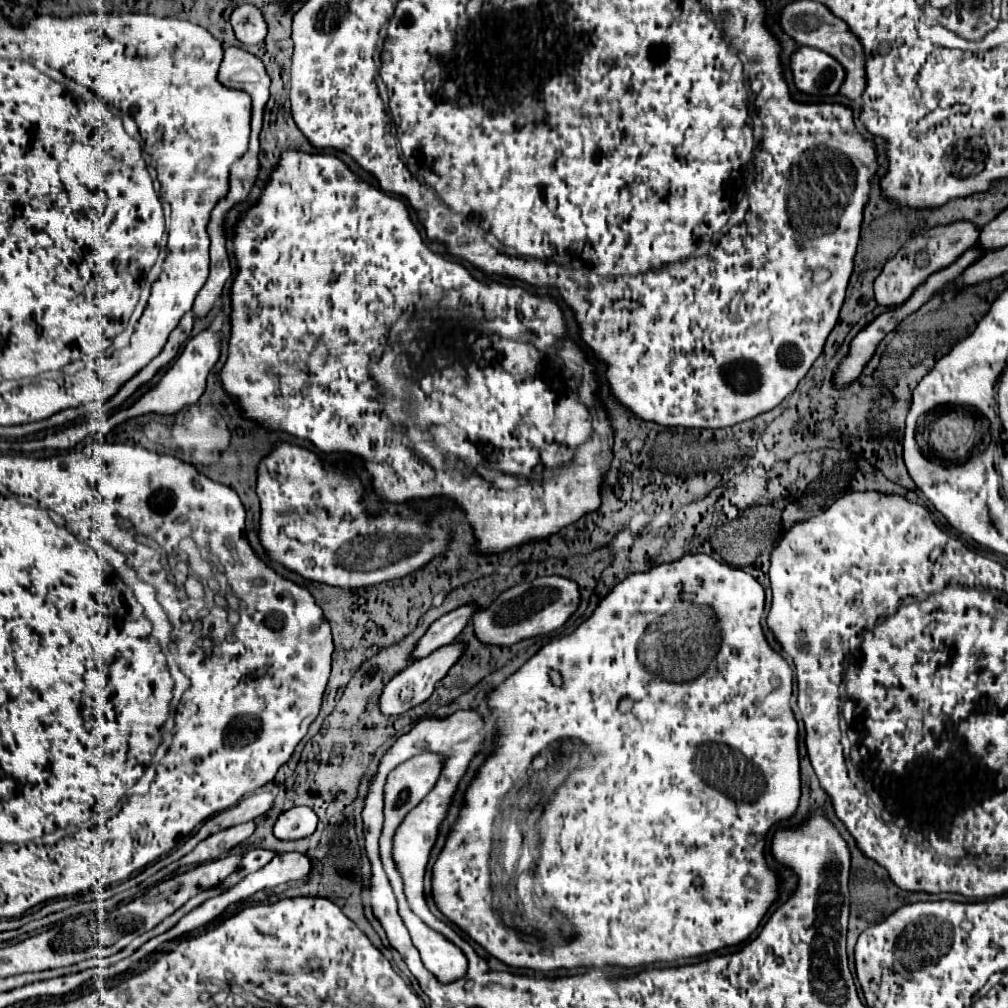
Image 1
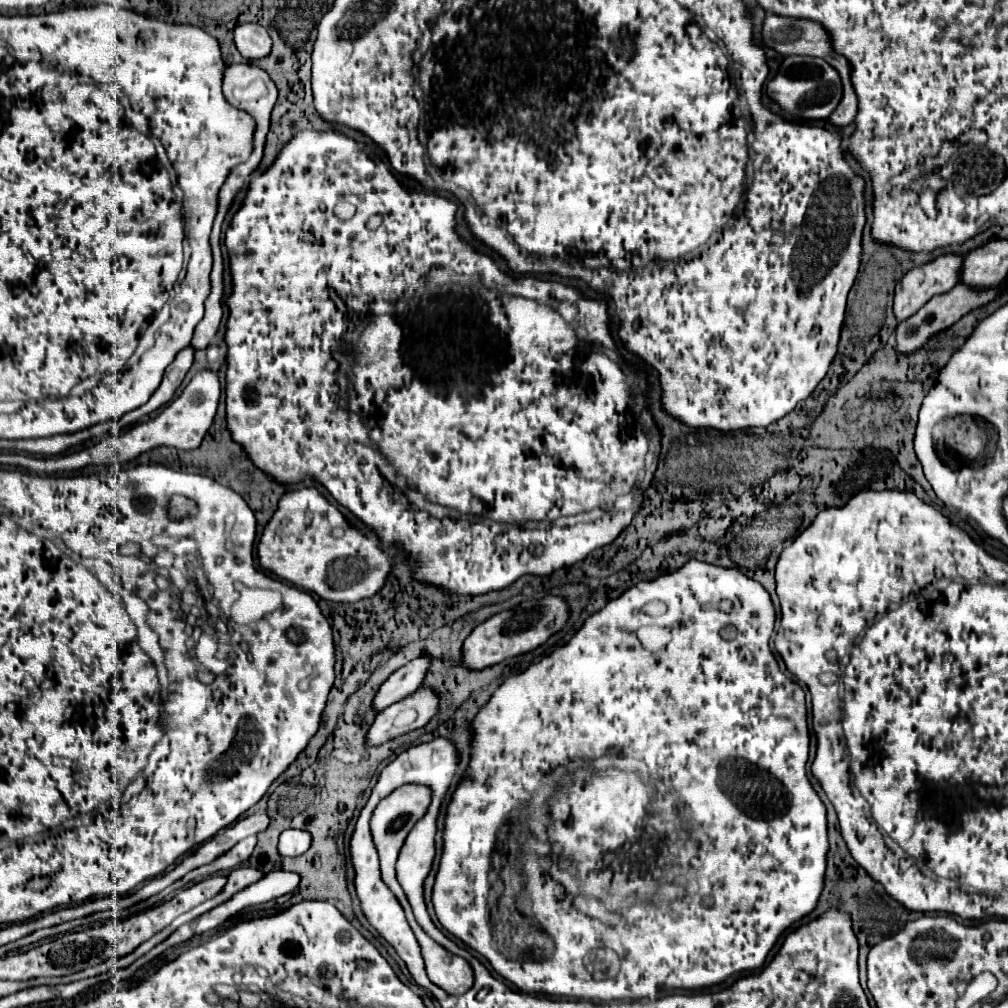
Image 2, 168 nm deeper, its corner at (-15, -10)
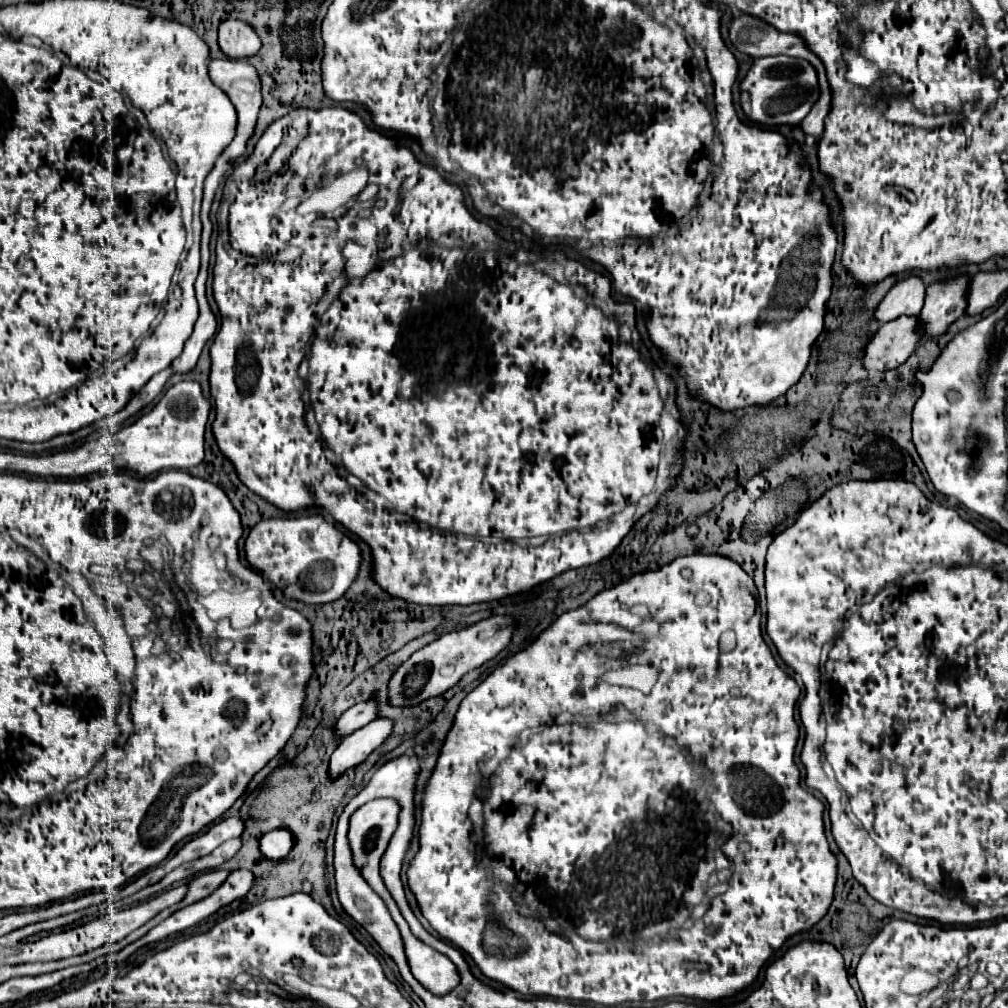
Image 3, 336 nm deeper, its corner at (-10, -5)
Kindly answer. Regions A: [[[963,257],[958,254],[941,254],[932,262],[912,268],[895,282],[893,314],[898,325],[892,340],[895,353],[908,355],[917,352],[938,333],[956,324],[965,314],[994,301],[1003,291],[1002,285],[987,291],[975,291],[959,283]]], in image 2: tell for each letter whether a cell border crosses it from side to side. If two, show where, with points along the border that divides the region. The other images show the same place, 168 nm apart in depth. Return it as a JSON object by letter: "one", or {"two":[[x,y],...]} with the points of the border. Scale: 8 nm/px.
{"A":{"two":[[958,283],[949,290],[934,295],[915,313],[898,321]]}}

